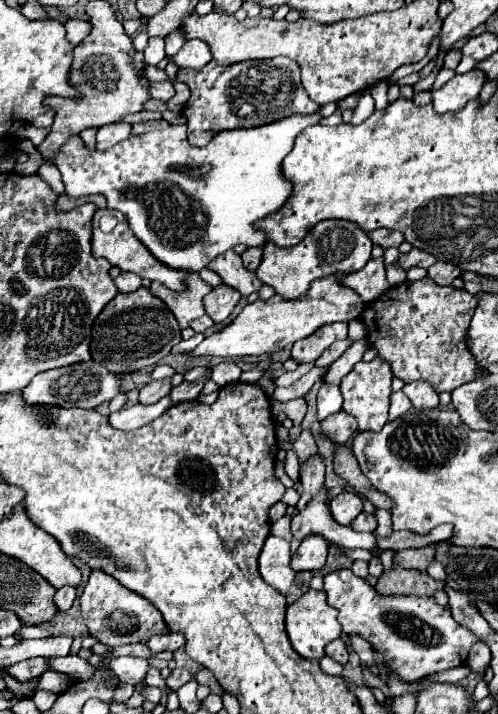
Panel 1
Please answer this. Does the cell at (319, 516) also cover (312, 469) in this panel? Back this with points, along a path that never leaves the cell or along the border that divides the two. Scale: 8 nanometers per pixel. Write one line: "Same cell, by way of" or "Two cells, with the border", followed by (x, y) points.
Two cells, with the border (300, 511), (305, 509), (305, 506), (309, 503), (309, 500), (311, 500), (311, 498), (315, 494), (317, 494), (317, 492), (324, 485)

